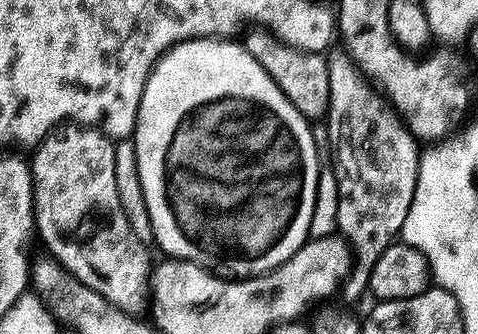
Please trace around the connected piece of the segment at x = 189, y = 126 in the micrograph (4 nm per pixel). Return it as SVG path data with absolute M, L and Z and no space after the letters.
M198 37L181 41L172 46L148 74L148 82L140 100L136 131L136 158L138 159L138 175L142 179L142 191L146 195L146 207L150 211L150 223L155 244L165 249L167 256L182 261L194 261L209 271L227 275L232 279L255 277L257 273L268 273L278 267L294 251L298 251L309 240L308 228L310 215L314 215L314 199L318 183L318 159L312 138L312 125L309 118L296 110L294 103L286 99L286 95L273 83L272 76L250 55L243 44L232 42L232 39L213 39Z

